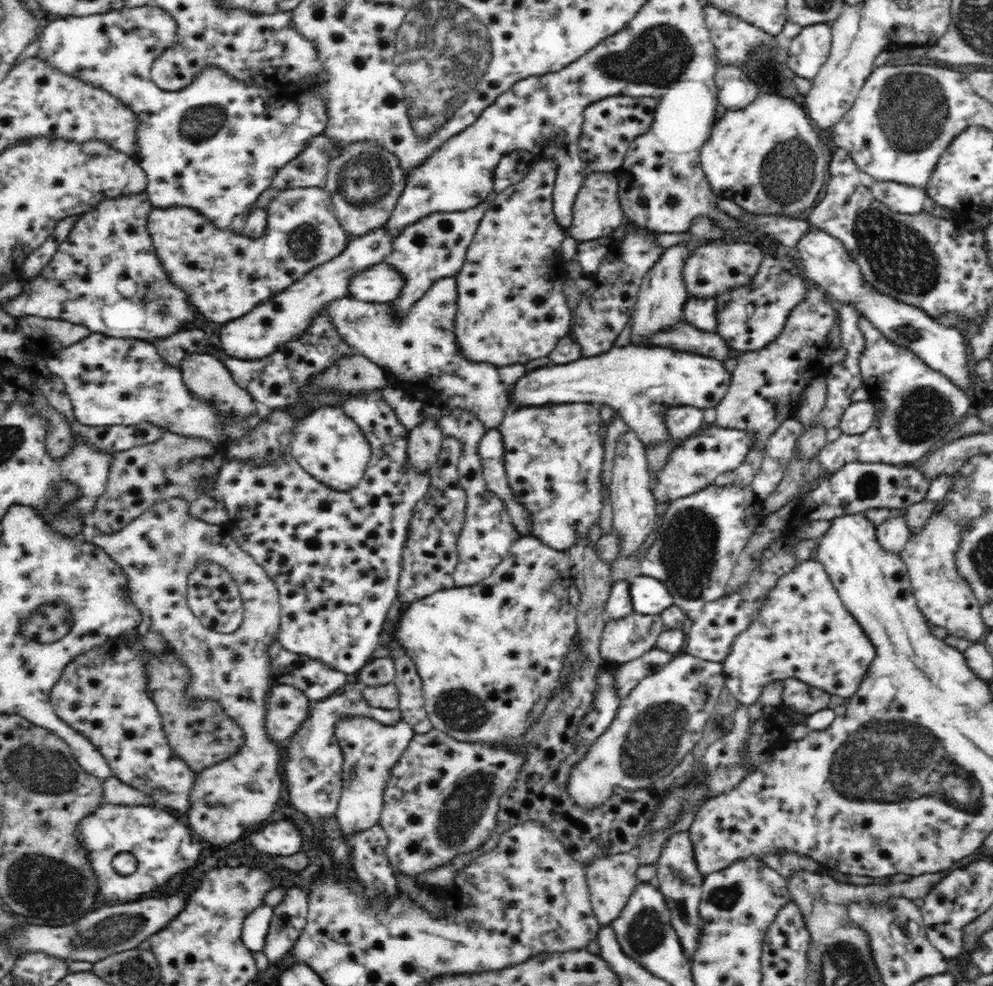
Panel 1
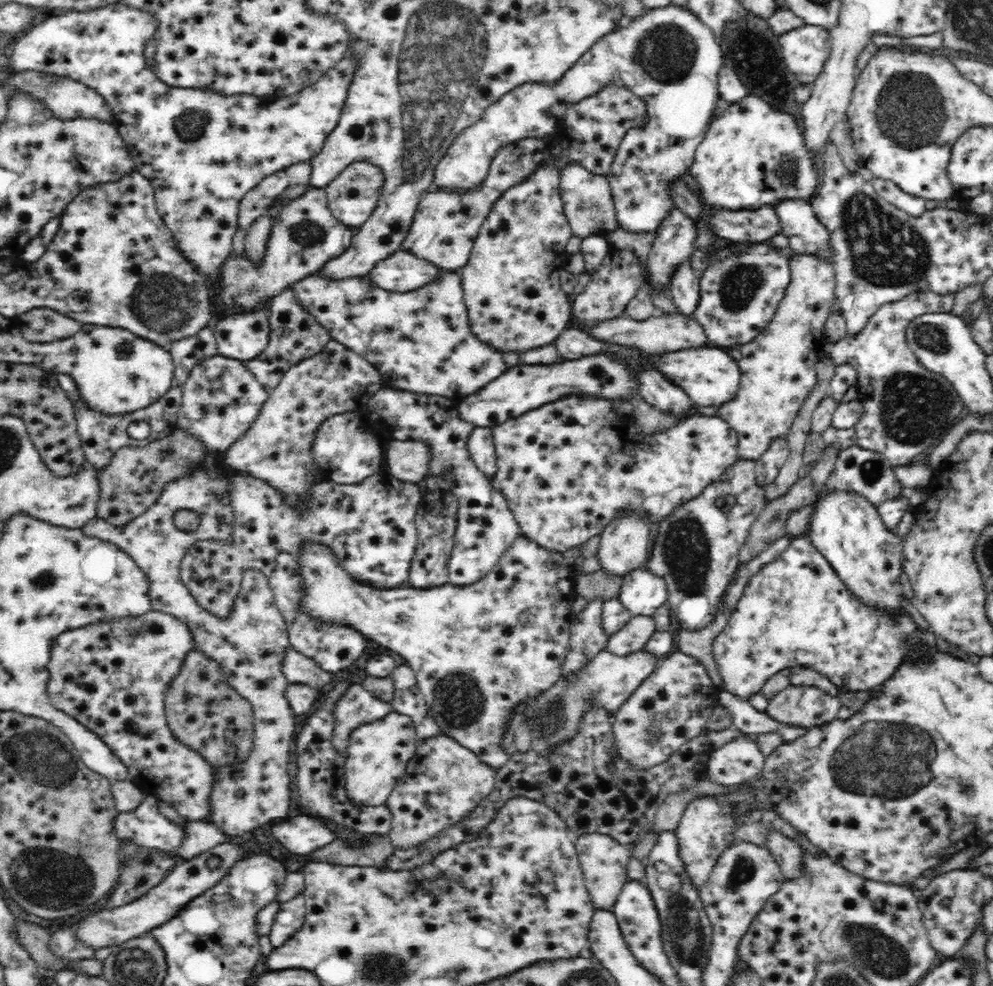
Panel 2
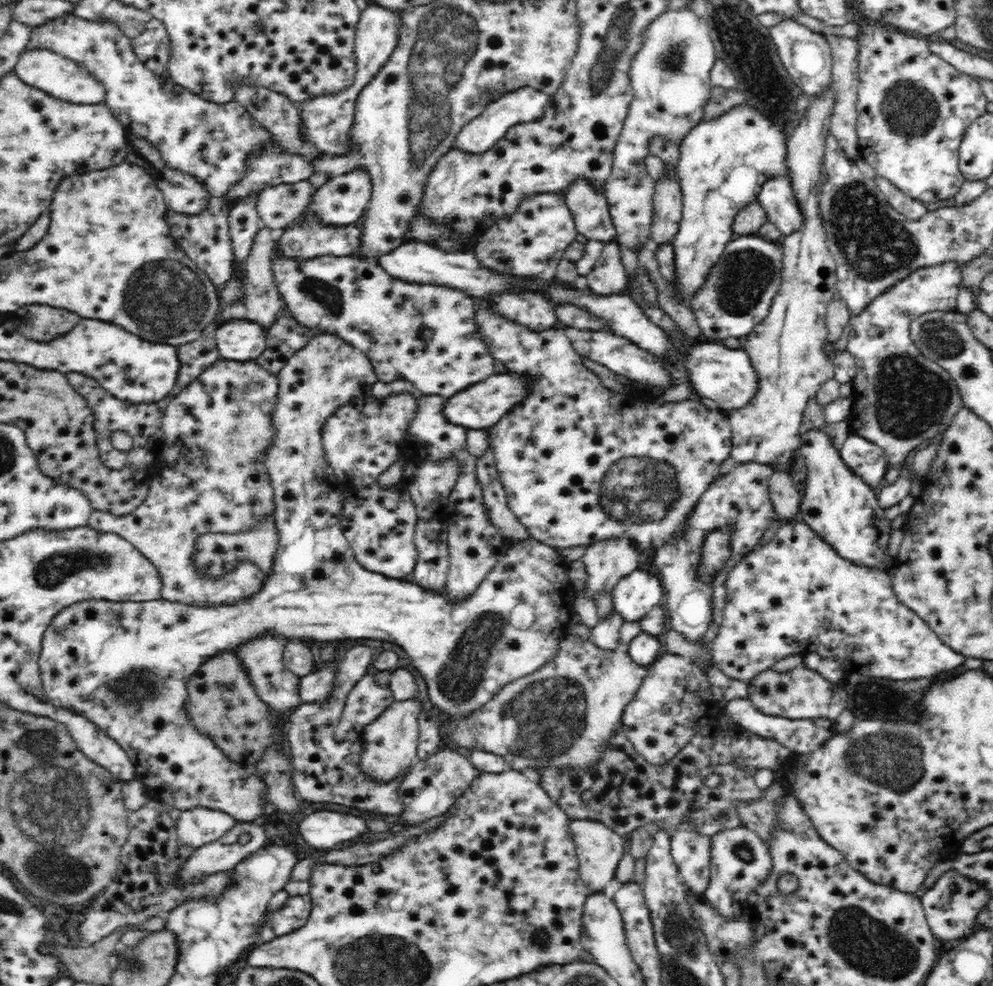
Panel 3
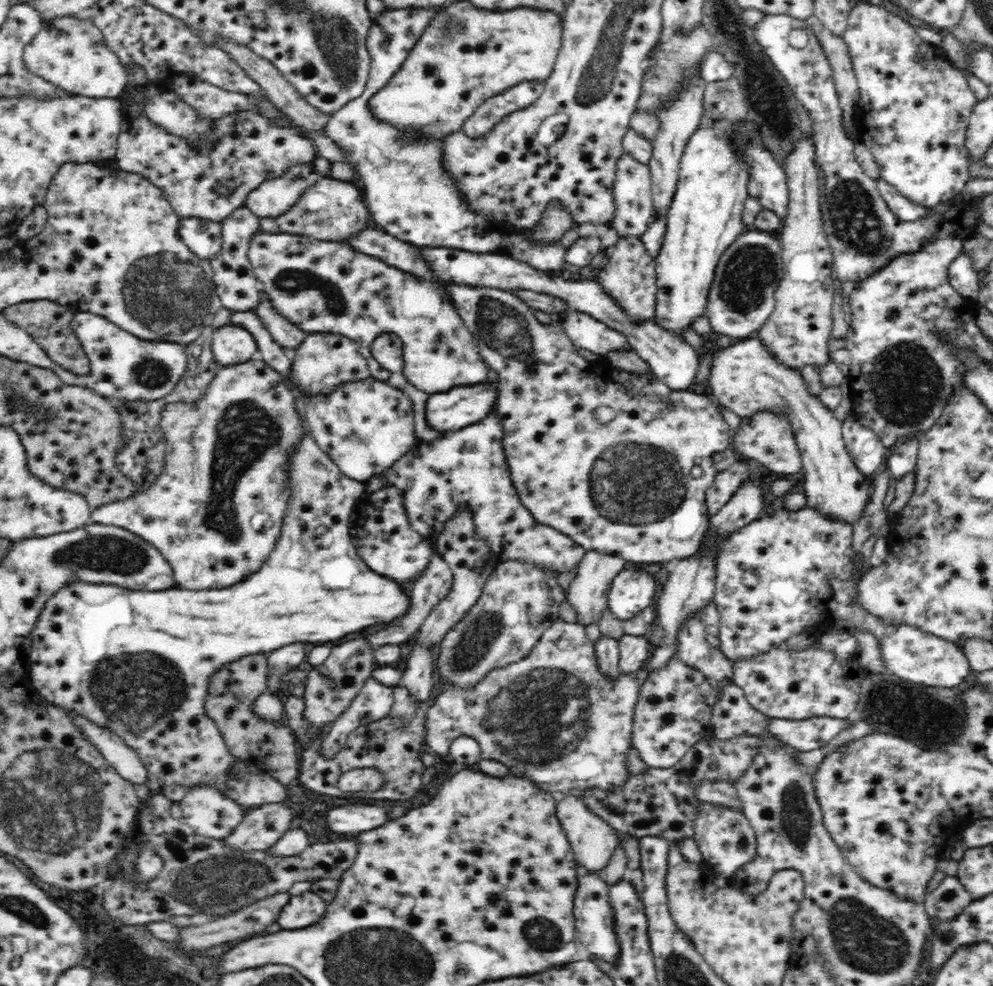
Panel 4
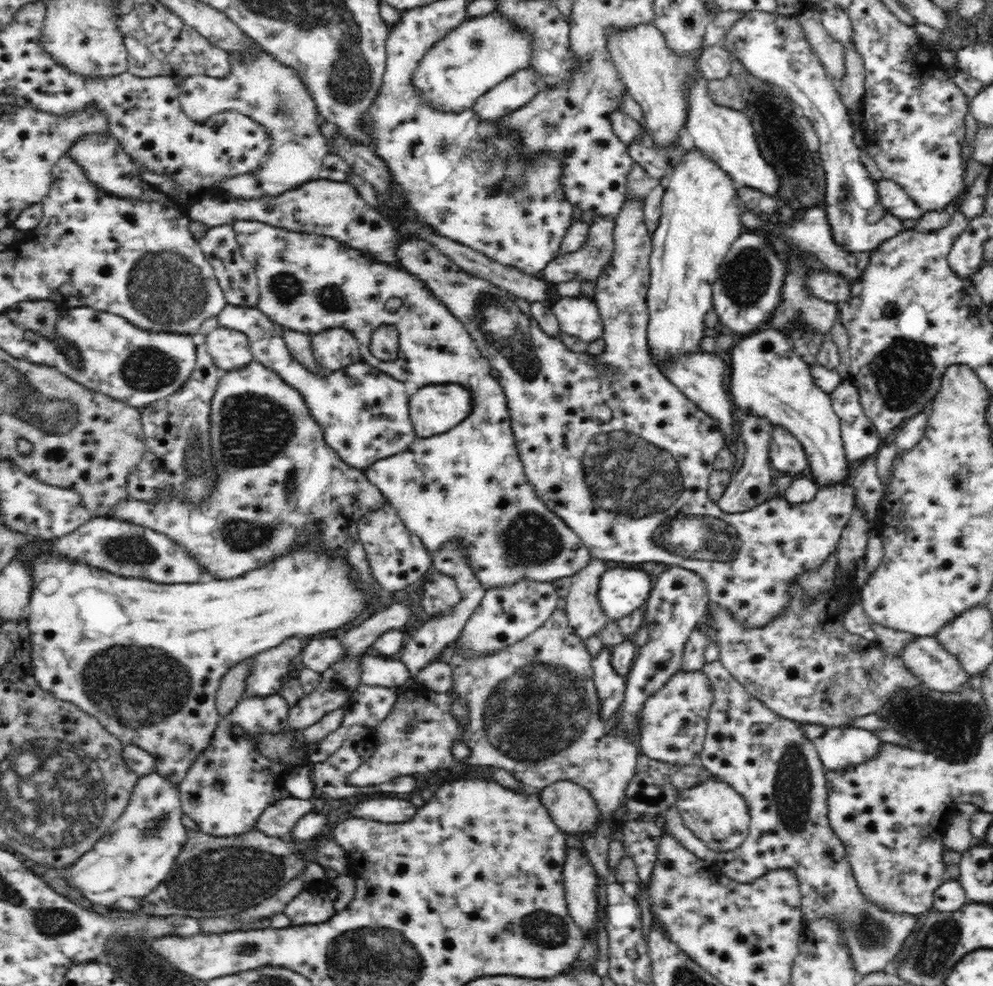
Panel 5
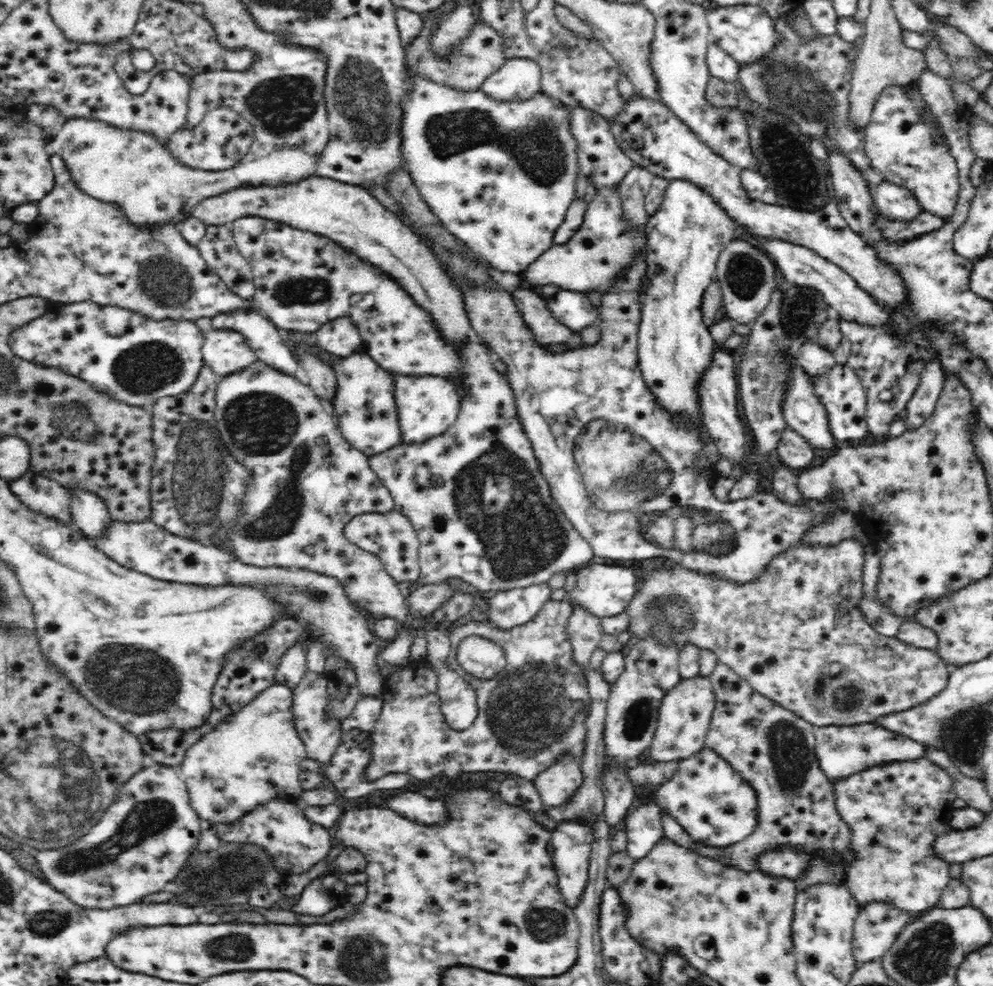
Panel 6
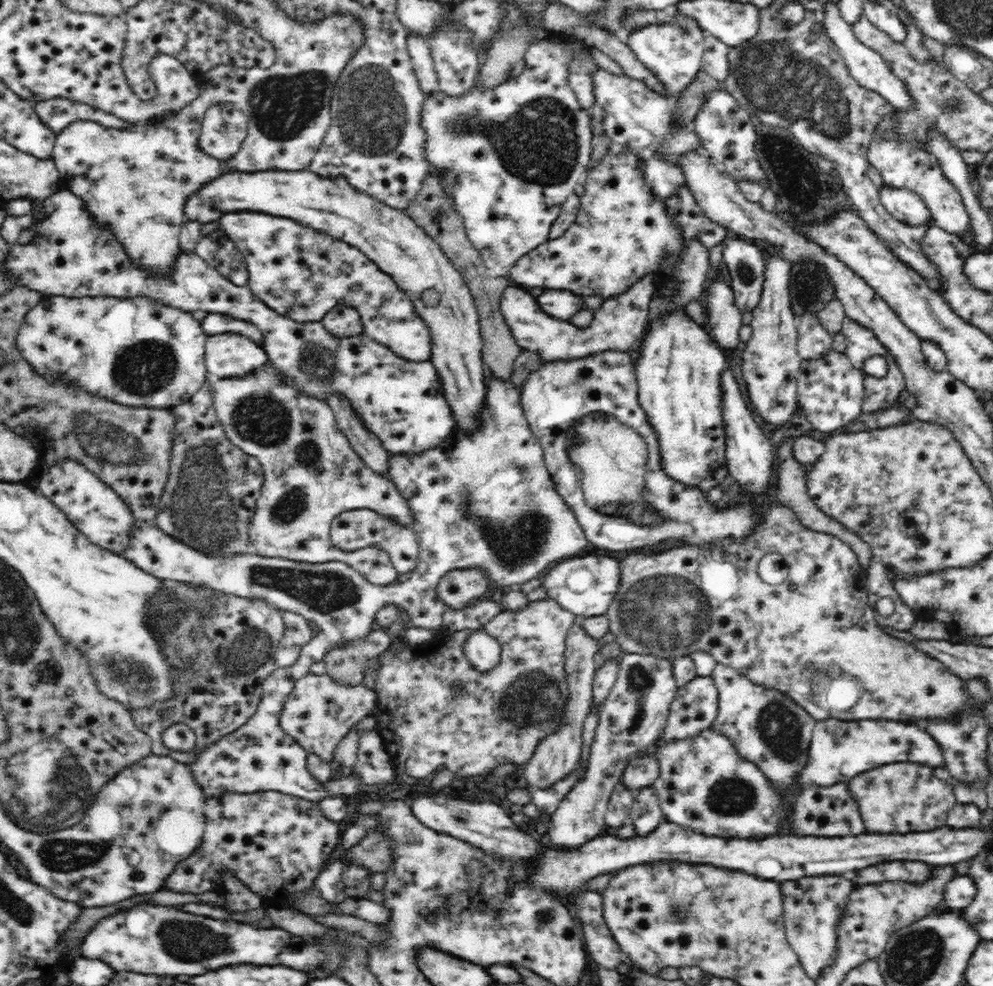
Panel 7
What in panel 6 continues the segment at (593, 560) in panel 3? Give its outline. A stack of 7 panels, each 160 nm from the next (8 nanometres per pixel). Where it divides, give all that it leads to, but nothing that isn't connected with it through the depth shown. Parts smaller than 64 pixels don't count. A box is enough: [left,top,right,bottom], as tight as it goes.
[567,606,604,676]

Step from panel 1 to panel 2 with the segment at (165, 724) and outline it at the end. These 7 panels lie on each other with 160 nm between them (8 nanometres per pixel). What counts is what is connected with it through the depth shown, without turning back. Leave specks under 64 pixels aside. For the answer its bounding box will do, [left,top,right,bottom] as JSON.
[164,650,254,765]

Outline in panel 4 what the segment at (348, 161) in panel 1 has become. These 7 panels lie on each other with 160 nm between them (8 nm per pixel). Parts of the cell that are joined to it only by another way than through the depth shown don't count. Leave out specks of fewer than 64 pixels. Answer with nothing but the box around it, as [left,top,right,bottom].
[260,177,368,241]

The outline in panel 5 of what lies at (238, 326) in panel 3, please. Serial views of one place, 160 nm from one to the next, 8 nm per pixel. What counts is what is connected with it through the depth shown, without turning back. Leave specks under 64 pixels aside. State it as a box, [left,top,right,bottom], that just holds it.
[206,327,254,371]

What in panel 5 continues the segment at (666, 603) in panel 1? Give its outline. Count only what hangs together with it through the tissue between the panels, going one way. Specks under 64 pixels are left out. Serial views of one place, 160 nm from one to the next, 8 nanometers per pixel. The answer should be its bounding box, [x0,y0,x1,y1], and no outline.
[599,568,654,621]

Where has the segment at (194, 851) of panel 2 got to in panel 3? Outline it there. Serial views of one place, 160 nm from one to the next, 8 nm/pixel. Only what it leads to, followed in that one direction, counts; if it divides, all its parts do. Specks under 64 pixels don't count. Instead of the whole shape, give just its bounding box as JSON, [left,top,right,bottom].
[177,808,237,850]

